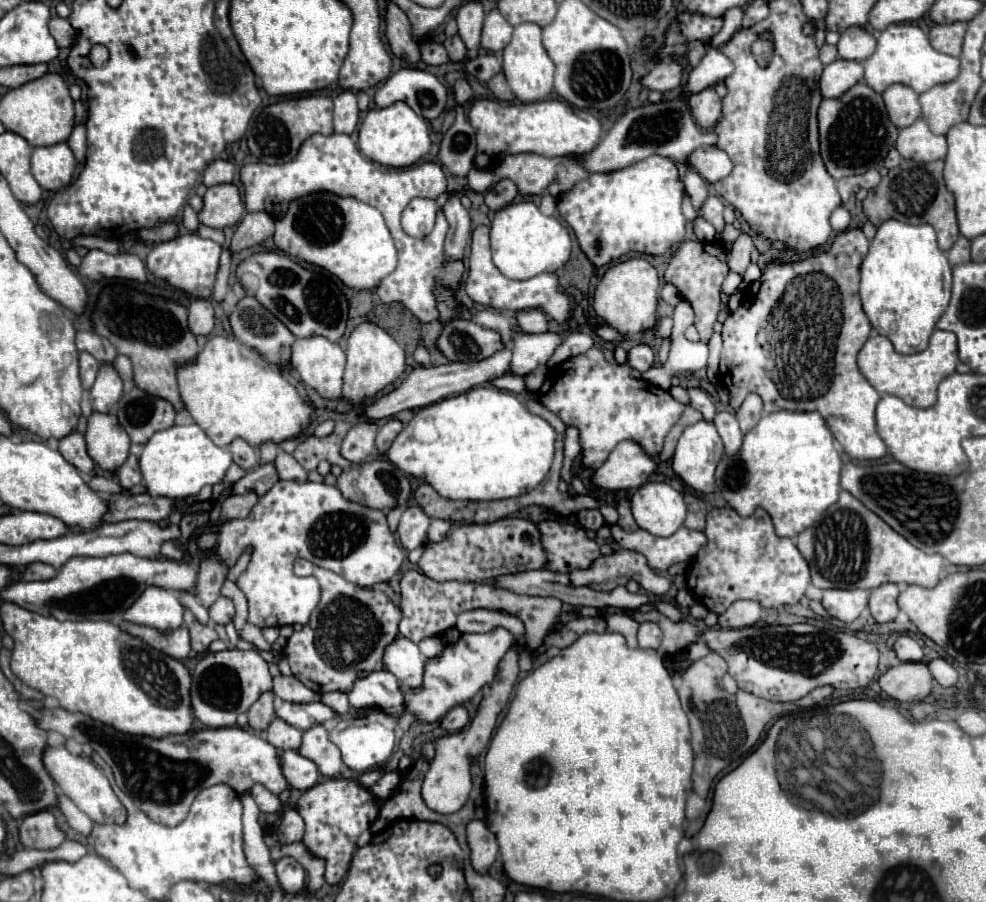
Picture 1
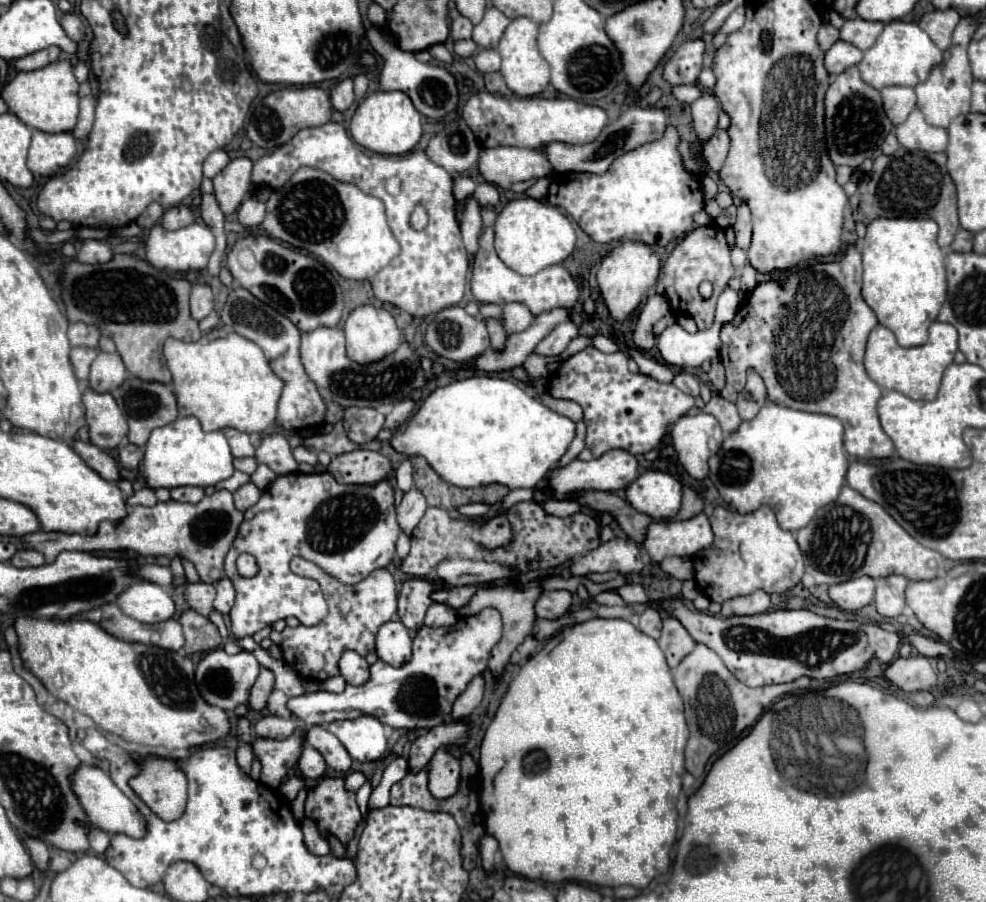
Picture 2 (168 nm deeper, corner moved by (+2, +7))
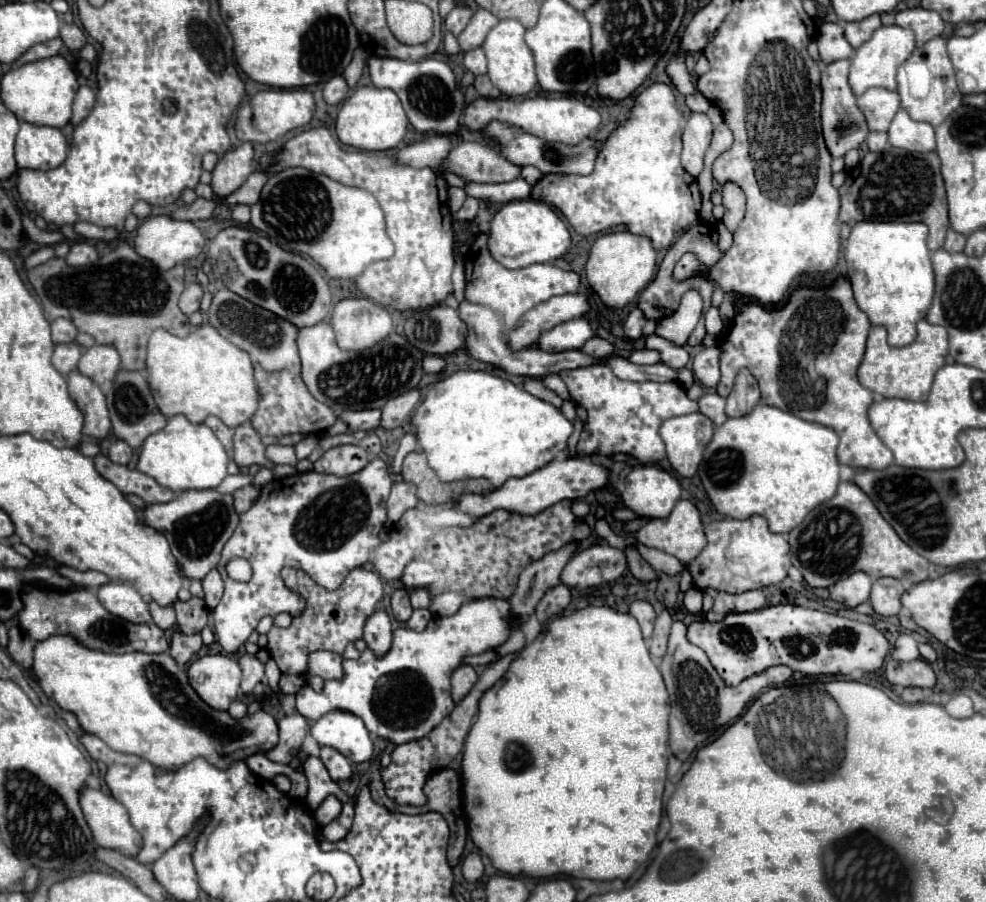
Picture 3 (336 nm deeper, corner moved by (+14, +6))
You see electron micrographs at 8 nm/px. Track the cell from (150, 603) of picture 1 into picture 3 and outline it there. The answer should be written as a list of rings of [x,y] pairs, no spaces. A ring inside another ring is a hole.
[[[110,581],[98,589],[98,601],[110,611],[130,623],[148,623],[150,611],[148,603],[140,597],[140,593],[130,583]]]

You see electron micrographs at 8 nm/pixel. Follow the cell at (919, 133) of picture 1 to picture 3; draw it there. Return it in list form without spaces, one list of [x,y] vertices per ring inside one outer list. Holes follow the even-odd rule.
[[[902,109],[896,113],[894,121],[890,123],[888,141],[892,147],[916,153],[928,153],[936,149],[934,127],[930,123],[910,119],[910,115],[906,115],[906,111]]]

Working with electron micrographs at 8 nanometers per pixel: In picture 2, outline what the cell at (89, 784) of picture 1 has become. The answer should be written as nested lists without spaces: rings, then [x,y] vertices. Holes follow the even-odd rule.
[[[80,764],[78,770],[74,770],[74,778],[70,778],[70,786],[74,786],[74,794],[78,794],[78,800],[82,802],[82,808],[86,810],[86,818],[98,826],[100,830],[108,834],[122,832],[132,838],[142,838],[146,834],[146,820],[138,812],[138,808],[118,790],[118,786],[110,780],[110,776],[98,768],[98,766],[86,766]]]

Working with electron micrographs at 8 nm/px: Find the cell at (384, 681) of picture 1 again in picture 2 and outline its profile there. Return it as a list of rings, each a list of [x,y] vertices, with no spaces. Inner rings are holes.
[[[344,652],[340,658],[340,674],[352,686],[362,686],[366,678],[370,678],[370,664],[356,652]]]

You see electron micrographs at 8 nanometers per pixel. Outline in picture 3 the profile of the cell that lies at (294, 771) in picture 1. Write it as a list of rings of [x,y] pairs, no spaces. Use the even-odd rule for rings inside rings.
[[[308,757],[302,767],[304,767],[304,775],[308,777],[306,803],[310,810],[318,809],[320,803],[328,795],[336,795],[338,799],[346,799],[346,793],[338,787],[336,781],[332,781],[332,777],[328,775],[324,763],[318,757]]]

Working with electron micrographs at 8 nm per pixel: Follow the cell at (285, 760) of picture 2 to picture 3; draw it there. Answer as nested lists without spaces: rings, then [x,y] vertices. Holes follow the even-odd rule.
[[[292,713],[292,715],[282,717],[278,723],[282,723],[280,741],[272,751],[266,753],[266,757],[270,761],[288,765],[292,761],[292,757],[296,757],[296,753],[300,751],[300,745],[308,733],[308,721],[300,713]]]

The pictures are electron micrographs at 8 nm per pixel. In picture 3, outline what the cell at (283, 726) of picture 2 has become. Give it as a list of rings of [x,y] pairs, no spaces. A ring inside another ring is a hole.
[[[52,635],[34,647],[34,673],[38,675],[38,685],[44,695],[54,699],[62,709],[76,713],[86,733],[100,737],[114,751],[138,755],[166,771],[178,771],[178,767],[196,757],[204,757],[210,765],[226,769],[234,761],[244,761],[254,753],[266,753],[278,743],[278,725],[270,713],[256,711],[254,715],[234,719],[228,711],[208,707],[190,687],[186,673],[168,653],[112,655],[90,651],[70,635]]]

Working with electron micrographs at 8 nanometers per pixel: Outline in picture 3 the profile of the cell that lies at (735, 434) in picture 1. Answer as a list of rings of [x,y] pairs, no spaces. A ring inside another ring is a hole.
[[[706,391],[706,395],[698,401],[698,405],[700,405],[700,413],[704,413],[716,427],[728,419],[724,413],[726,399],[720,397],[716,391]]]

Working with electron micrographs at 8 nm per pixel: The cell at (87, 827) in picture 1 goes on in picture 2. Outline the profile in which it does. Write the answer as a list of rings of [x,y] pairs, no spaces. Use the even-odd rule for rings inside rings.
[[[90,824],[90,848],[96,854],[104,854],[104,850],[108,848],[108,842],[110,842],[110,836],[104,830],[100,830],[94,824]]]

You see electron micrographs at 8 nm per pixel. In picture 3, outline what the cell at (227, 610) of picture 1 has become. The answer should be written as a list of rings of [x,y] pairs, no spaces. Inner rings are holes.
[[[212,569],[204,579],[202,579],[202,587],[204,587],[204,599],[208,609],[214,609],[218,605],[218,601],[222,599],[222,591],[224,591],[224,583],[222,577],[216,569]]]

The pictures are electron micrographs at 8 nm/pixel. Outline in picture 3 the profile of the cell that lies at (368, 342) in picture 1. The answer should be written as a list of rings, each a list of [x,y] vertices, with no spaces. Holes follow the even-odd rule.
[[[366,297],[342,299],[332,311],[332,327],[338,347],[362,351],[380,343],[392,331],[392,317],[386,307]]]

